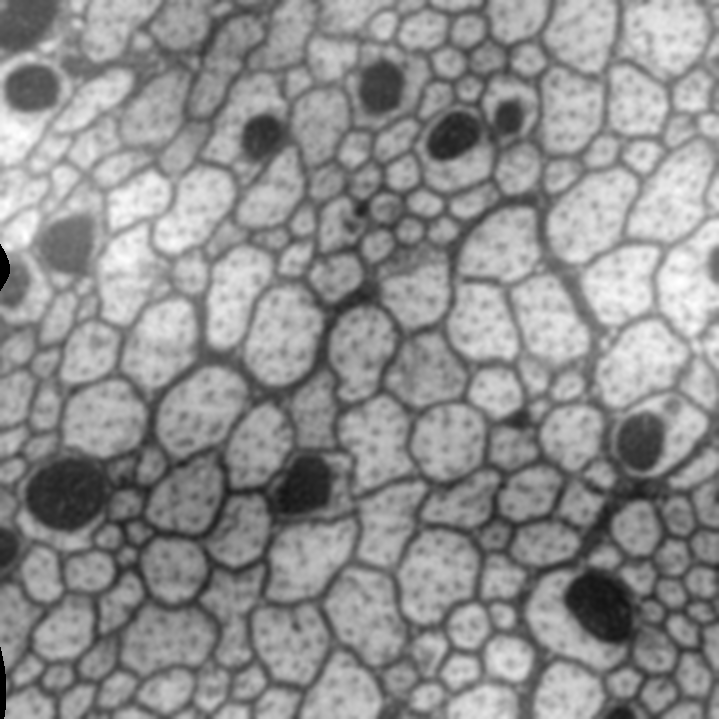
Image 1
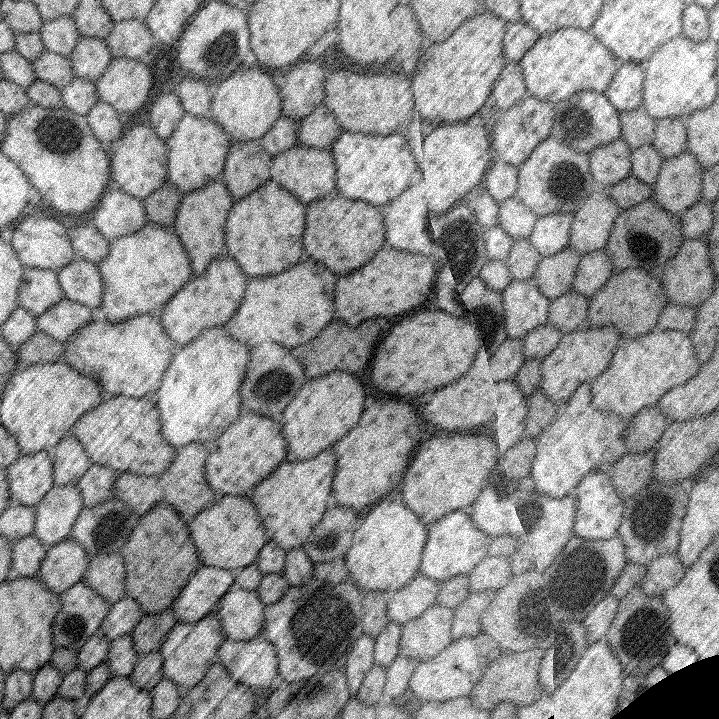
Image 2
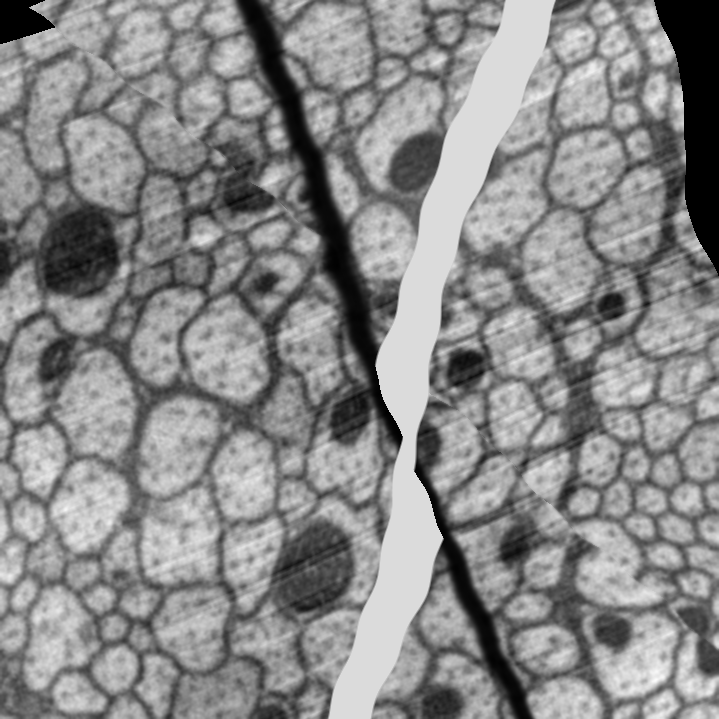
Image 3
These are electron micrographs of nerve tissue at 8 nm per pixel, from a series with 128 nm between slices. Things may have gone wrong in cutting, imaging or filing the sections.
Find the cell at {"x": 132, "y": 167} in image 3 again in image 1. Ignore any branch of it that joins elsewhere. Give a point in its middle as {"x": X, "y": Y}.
{"x": 252, "y": 124}

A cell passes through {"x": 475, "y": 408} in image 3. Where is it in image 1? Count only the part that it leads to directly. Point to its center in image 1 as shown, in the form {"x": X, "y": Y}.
{"x": 510, "y": 448}

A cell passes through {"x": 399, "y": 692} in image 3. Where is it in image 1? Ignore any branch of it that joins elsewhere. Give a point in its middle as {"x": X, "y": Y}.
{"x": 291, "y": 642}

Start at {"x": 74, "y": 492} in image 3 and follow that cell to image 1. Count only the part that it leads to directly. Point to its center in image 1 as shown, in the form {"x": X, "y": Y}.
{"x": 104, "y": 420}

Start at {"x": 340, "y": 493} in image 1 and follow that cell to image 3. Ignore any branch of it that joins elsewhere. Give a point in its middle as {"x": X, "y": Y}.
{"x": 295, "y": 501}

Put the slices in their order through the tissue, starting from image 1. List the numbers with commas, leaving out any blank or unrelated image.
1, 2, 3

